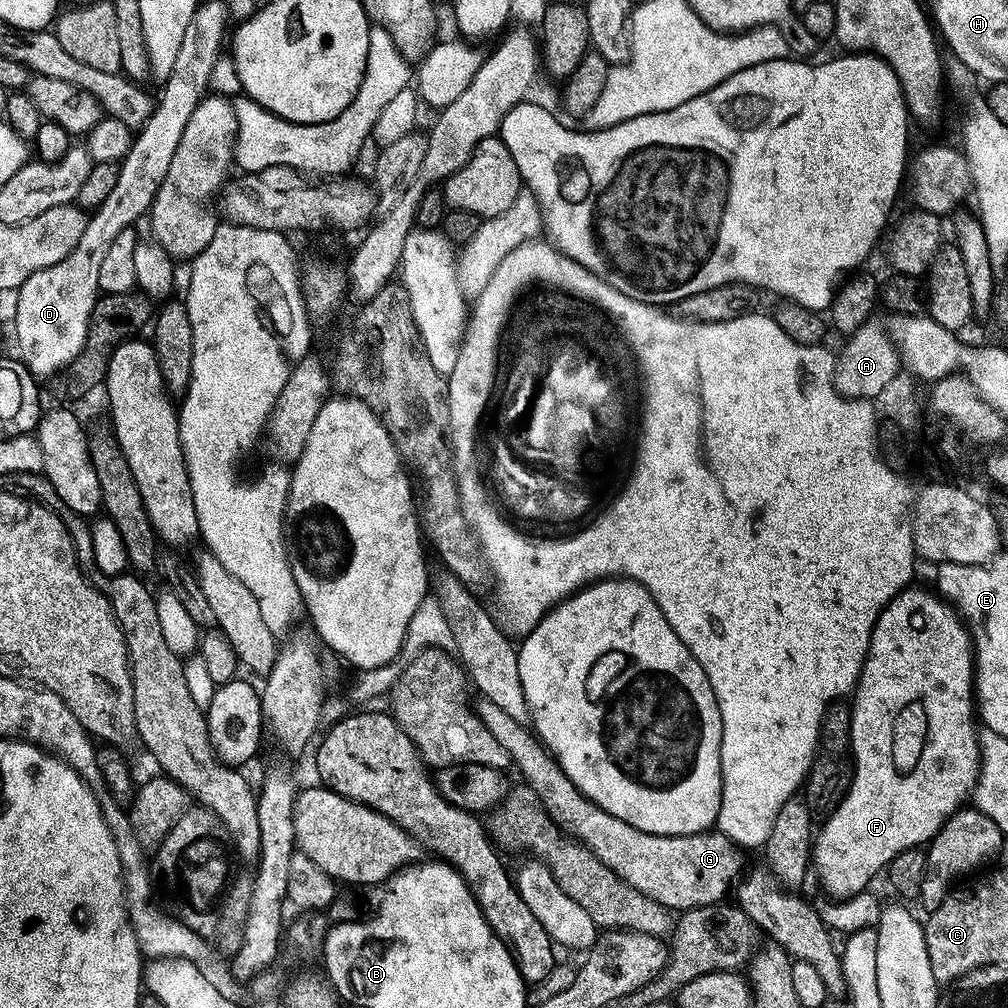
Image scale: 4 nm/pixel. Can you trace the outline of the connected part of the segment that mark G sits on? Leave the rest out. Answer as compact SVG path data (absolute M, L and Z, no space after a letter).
M479 699L476 705L476 713L494 740L502 746L509 761L514 762L521 776L523 783L534 790L536 797L542 802L543 808L550 814L551 820L565 833L575 837L581 844L584 844L622 882L632 884L638 894L646 894L654 902L658 902L669 910L683 910L685 908L697 908L707 904L718 904L725 899L724 896L733 891L738 877L741 875L740 868L741 849L733 843L728 836L723 836L719 830L707 832L696 832L692 836L659 836L638 830L630 826L630 822L622 822L622 818L614 818L614 814L608 814L592 800L586 799L576 786L570 782L568 776L560 768L560 764L553 759L552 755L540 743L539 737L525 724L515 722L510 714L504 713L498 706L486 699Z

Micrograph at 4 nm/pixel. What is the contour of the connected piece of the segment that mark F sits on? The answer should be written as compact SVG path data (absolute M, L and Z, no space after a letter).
M909 586L903 588L901 592L890 601L885 608L878 614L876 619L876 625L872 631L872 637L870 638L870 646L868 647L868 653L864 659L864 665L860 671L860 678L856 682L854 689L854 695L850 700L851 714L852 714L852 734L851 734L851 747L850 756L856 759L856 768L854 764L854 771L850 776L850 783L848 785L848 793L844 796L844 800L834 810L834 814L826 821L823 821L822 827L824 828L815 833L814 843L812 846L812 856L814 859L814 872L820 875L820 884L825 888L827 895L832 898L847 898L857 896L859 892L865 891L867 883L870 882L870 878L874 878L879 872L885 871L895 859L896 856L902 854L904 851L908 851L911 848L920 848L931 842L935 836L942 830L945 822L954 815L955 812L963 809L965 805L969 803L970 797L976 790L976 779L980 777L980 738L978 735L978 712L974 707L974 649L972 646L972 636L968 632L968 626L960 618L959 612L956 611L953 605L949 604L947 600L941 598L935 591L927 592L924 588L916 588L917 586Z

